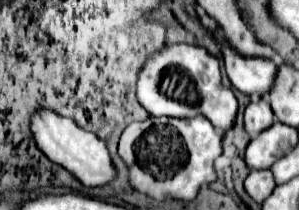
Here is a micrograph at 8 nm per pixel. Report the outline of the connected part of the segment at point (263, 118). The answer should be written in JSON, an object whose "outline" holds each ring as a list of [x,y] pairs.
{"outline":[[[254,100],[246,106],[244,126],[252,138],[258,136],[262,130],[270,128],[272,124],[274,124],[274,112],[266,100]]]}

